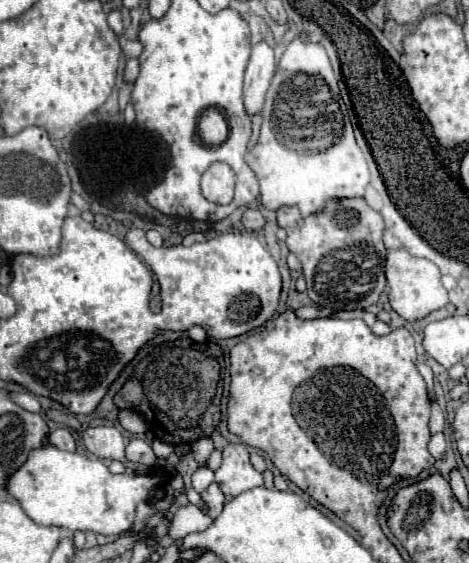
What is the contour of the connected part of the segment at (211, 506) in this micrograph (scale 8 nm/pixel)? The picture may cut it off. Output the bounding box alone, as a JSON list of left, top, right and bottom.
[201,483,225,519]

